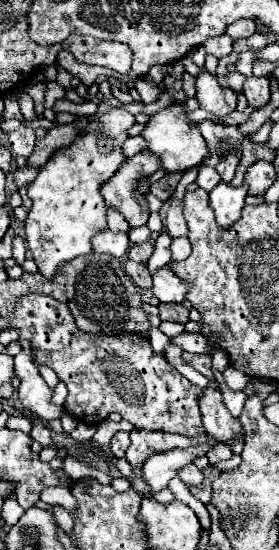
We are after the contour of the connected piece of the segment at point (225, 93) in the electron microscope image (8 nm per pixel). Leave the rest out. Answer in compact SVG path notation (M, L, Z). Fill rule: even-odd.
M202 70L196 78L196 98L204 110L214 112L218 116L226 116L236 110L238 94L232 88L224 88L218 84L218 78L208 70Z

